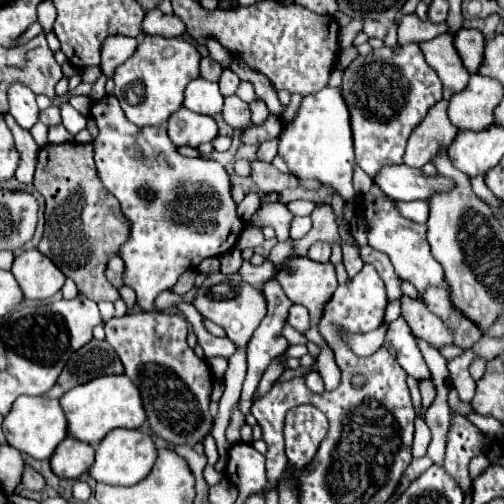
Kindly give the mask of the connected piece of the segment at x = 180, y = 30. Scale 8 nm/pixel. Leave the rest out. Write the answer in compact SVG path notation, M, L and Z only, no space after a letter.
M149 10L143 18L143 34L157 36L181 36L185 34L185 24L175 14L163 14L161 10Z

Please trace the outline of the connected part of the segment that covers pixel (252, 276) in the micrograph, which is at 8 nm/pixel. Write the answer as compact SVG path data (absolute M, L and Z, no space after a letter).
M265 258L265 262L259 264L259 266L253 266L251 262L243 262L243 266L239 268L239 272L241 272L243 280L247 280L249 284L253 284L253 286L259 288L259 286L263 286L269 278L275 276L277 266L275 266L271 260Z

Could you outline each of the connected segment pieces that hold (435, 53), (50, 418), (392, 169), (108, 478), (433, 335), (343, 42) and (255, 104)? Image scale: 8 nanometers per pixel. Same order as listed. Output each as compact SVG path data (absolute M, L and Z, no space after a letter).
M451 34L435 36L433 40L421 42L421 50L425 54L427 64L437 72L437 76L443 82L443 98L449 100L455 92L463 90L467 86L467 80L471 74L465 70L455 46Z
M19 396L13 402L11 412L3 420L3 432L7 442L23 454L29 454L37 460L47 460L57 444L67 436L67 420L59 406L59 400L51 400L47 396Z
M405 164L389 166L379 172L373 180L389 198L393 200L427 200L433 192L447 192L453 188L453 182L443 176L427 178L421 170L409 168Z
M117 428L117 430L111 430L95 448L95 464L91 466L89 476L95 482L133 486L133 484L141 482L151 472L153 462L155 462L155 444L149 434L143 434L139 430Z
M401 296L401 314L409 322L411 332L417 338L427 340L427 344L431 344L435 350L453 344L453 332L449 330L449 326L439 316L429 312L427 306L419 300Z
M351 22L351 24L347 24L345 28L341 28L339 30L339 46L345 50L345 48L349 48L349 46L353 46L353 38L355 38L355 34L359 34L361 32L361 22Z
M253 100L253 102L249 104L249 108L251 108L251 120L253 120L255 124L261 124L263 118L267 118L267 114L269 114L269 110L267 110L267 106L265 106L263 100Z

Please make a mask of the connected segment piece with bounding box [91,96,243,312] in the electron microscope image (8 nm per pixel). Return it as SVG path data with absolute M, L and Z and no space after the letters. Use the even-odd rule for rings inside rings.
M105 96L103 100L93 102L91 116L99 126L99 136L93 140L97 174L103 186L119 200L123 216L131 222L129 238L119 250L119 256L125 262L123 276L127 274L123 284L131 286L137 294L137 304L145 312L151 312L155 310L155 298L163 290L171 290L187 268L197 268L205 258L225 254L237 242L243 222L231 200L229 174L215 160L175 156L173 152L177 152L177 148L171 144L165 126L139 128L131 124L127 116L123 116L115 96ZM143 152L161 152L167 158L145 158ZM141 186L149 186L157 192L153 204L137 200L135 188ZM185 186L193 190L191 202L195 198L195 188L207 188L209 218L199 216L199 206L183 204Z

